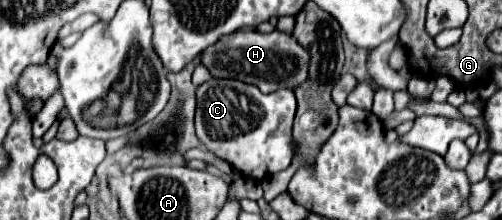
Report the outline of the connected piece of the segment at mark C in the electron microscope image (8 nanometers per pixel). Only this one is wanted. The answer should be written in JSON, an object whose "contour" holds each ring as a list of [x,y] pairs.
{"contour":[[[211,78],[197,88],[197,138],[215,156],[231,162],[243,176],[263,180],[291,166],[291,126],[295,108],[297,102],[291,90],[263,94],[257,86],[239,80]]]}

